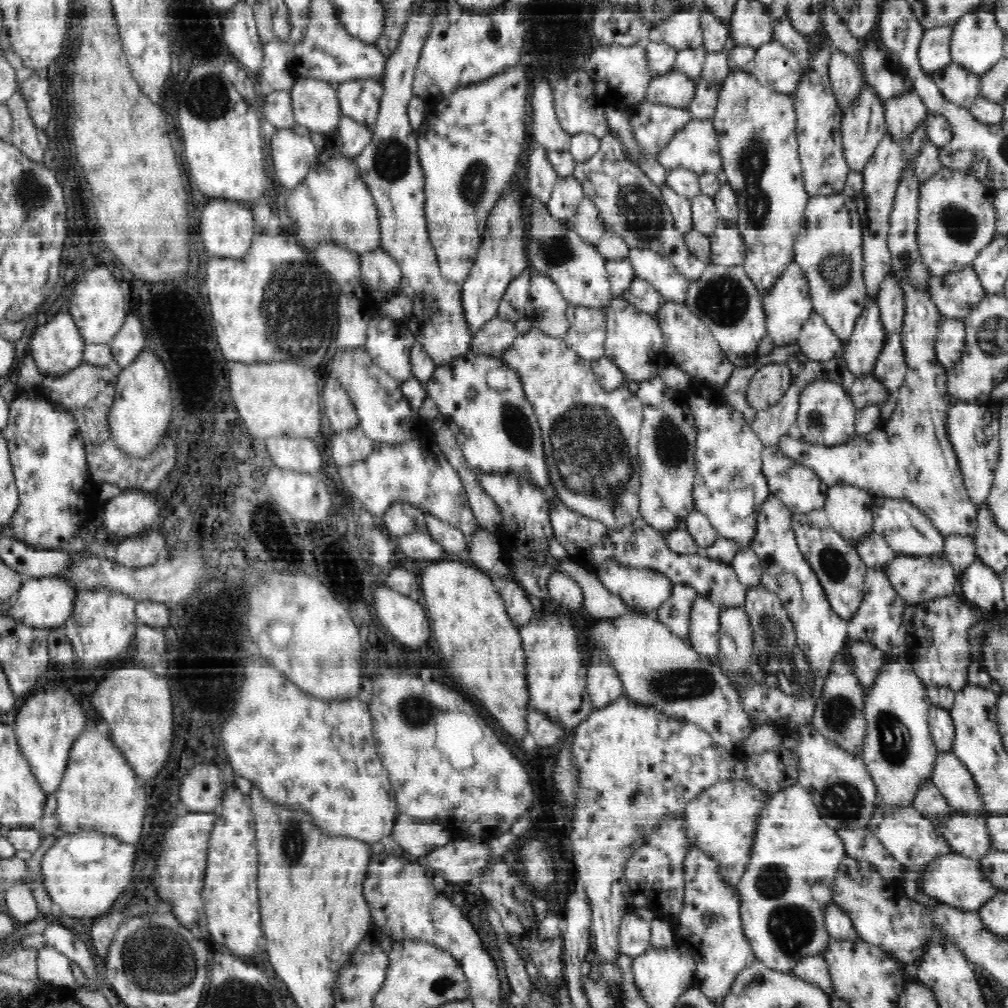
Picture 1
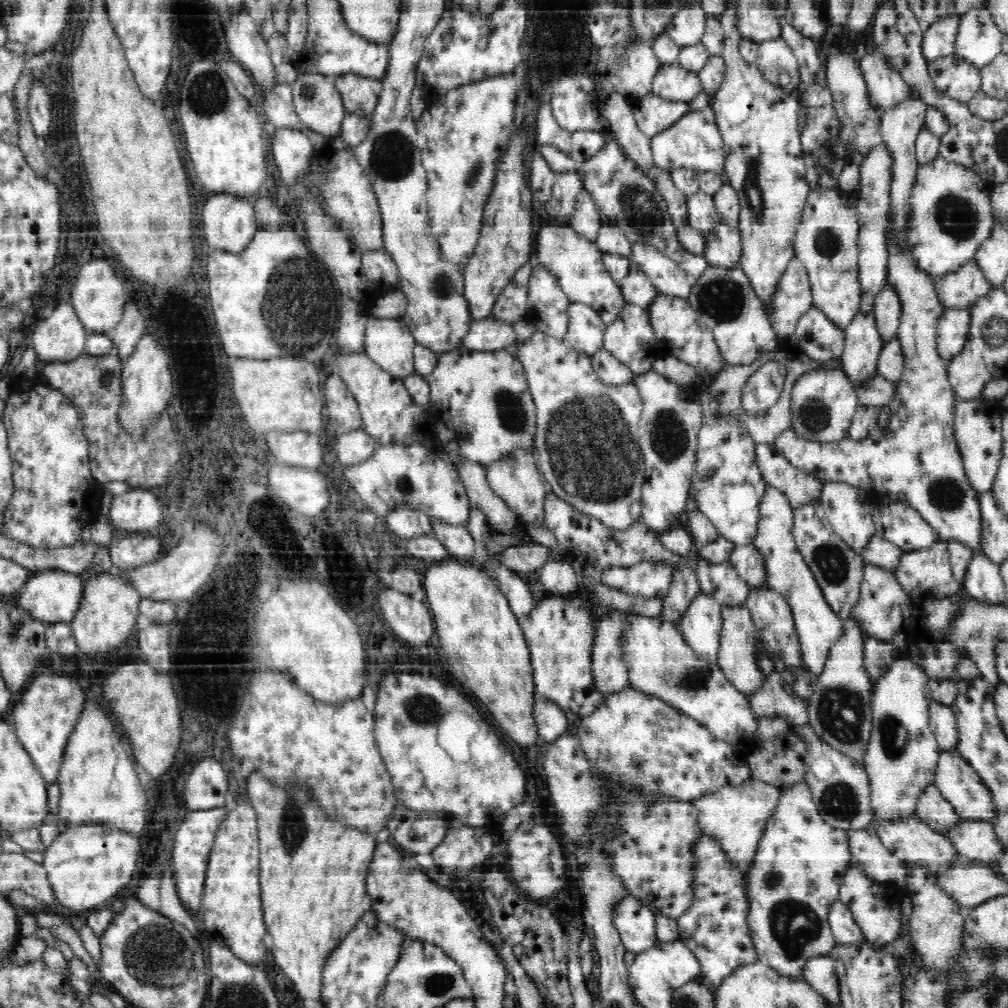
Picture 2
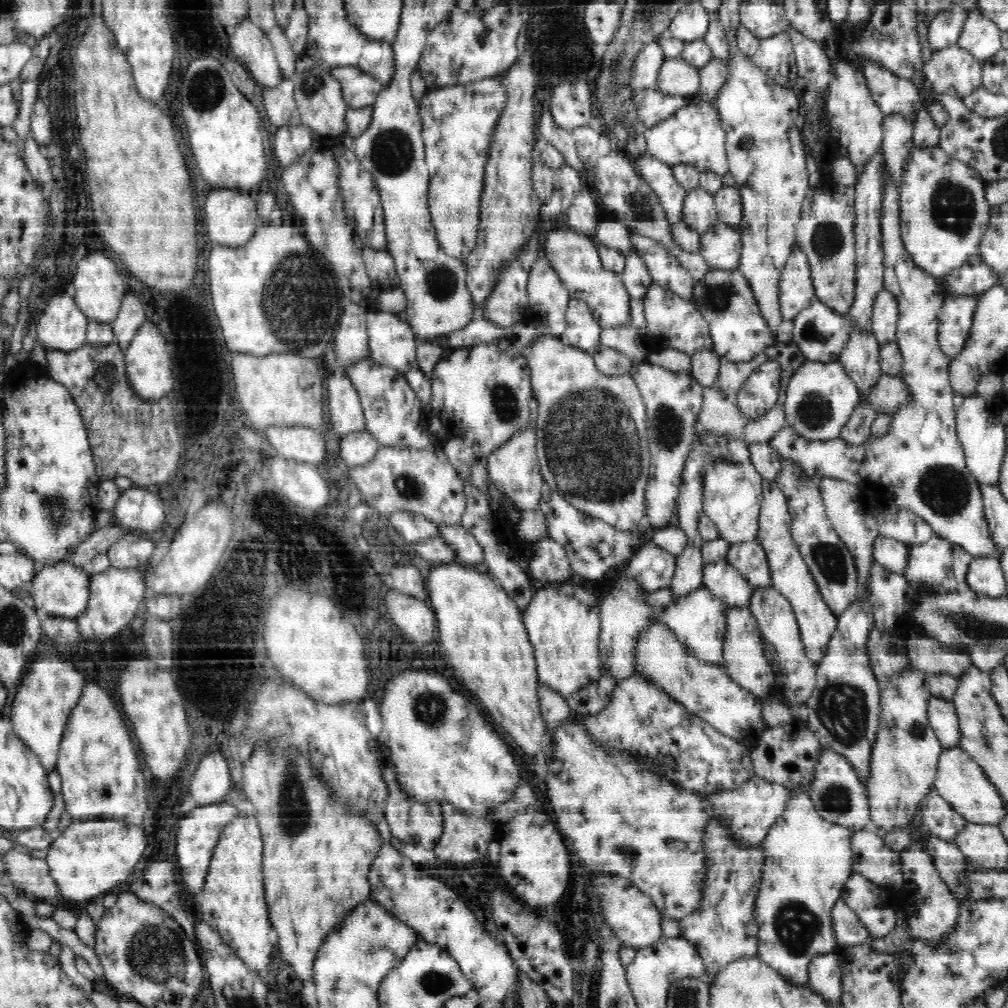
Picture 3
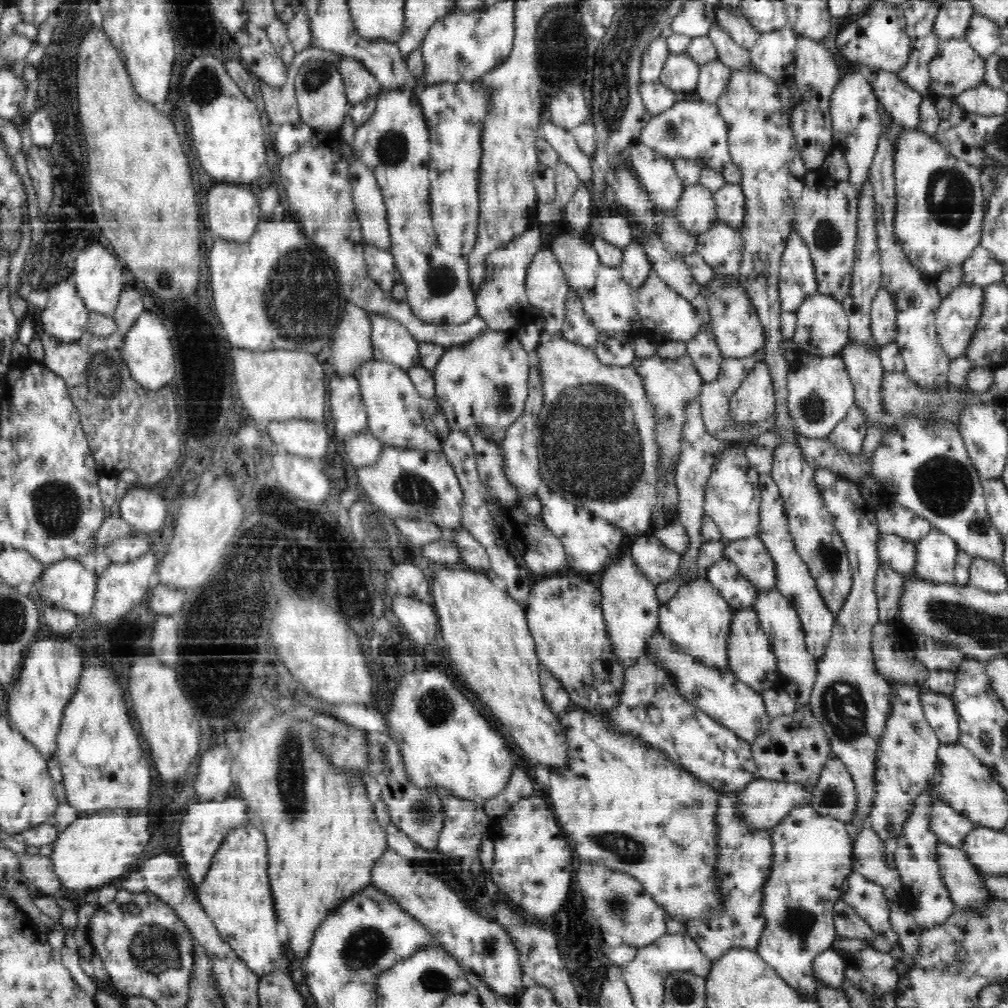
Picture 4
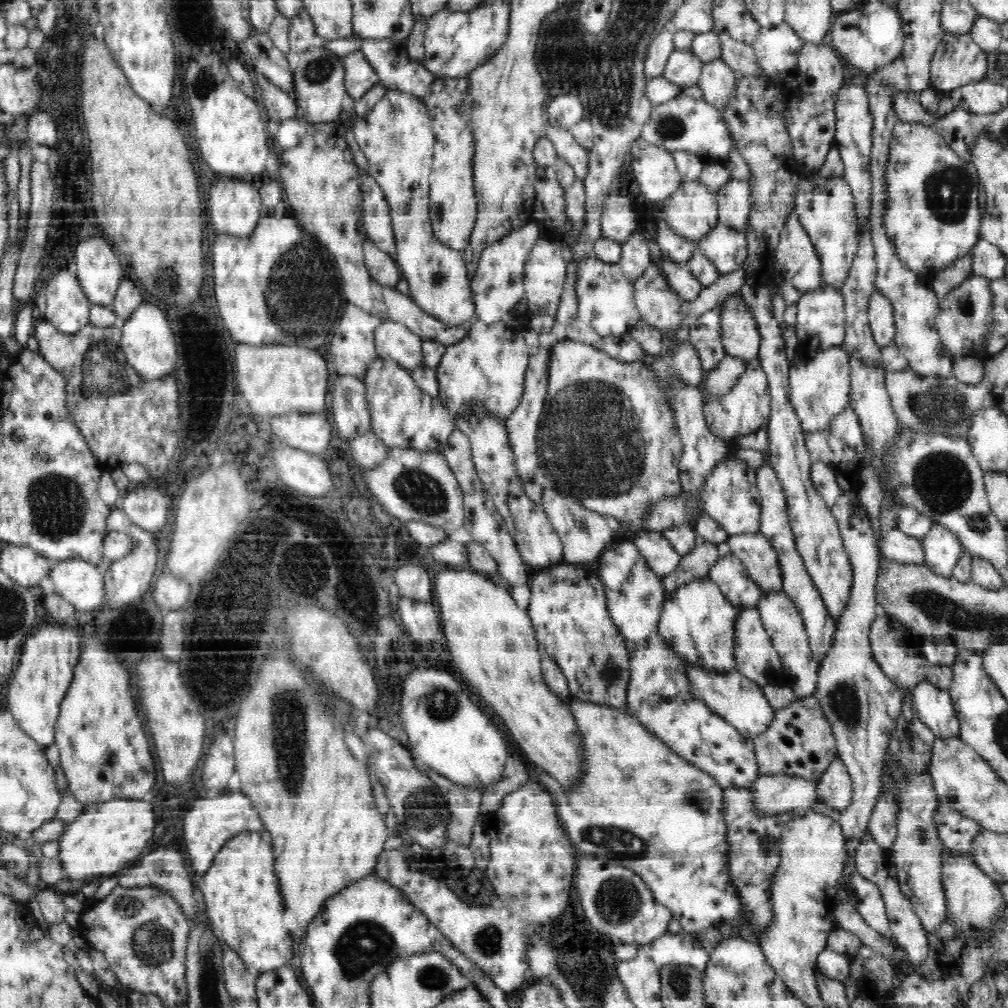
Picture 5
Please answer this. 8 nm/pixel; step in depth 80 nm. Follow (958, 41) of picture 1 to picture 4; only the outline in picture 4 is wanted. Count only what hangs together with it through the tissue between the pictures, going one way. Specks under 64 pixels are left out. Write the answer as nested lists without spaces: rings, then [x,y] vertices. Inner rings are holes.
[[[974,14],[969,28],[965,30],[964,40],[986,60],[1002,46],[1001,27],[983,15]]]

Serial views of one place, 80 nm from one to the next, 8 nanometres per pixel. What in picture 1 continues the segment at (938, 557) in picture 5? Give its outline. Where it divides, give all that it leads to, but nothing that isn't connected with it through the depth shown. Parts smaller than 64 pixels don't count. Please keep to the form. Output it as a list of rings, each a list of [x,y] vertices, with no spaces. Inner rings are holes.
[[[945,554],[936,559],[898,555],[897,558],[894,558],[882,569],[882,572],[884,572],[888,582],[894,587],[898,596],[902,597],[909,604],[952,596],[958,593],[958,581],[953,567],[945,559]]]

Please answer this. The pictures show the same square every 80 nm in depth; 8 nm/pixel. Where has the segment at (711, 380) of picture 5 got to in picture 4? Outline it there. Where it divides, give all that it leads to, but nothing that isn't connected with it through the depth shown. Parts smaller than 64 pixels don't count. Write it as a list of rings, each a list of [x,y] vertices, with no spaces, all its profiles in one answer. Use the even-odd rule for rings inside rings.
[[[763,352],[752,353],[751,357],[746,358],[725,358],[722,361],[720,372],[712,382],[703,384],[702,392],[699,394],[700,407],[702,407],[702,416],[706,431],[715,438],[726,440],[731,443],[735,441],[752,441],[758,436],[766,434],[766,432],[774,432],[776,430],[776,421],[772,416],[768,421],[761,421],[755,424],[736,423],[729,414],[729,400],[740,386],[741,382],[746,378],[747,372],[754,366],[755,362],[763,360]]]

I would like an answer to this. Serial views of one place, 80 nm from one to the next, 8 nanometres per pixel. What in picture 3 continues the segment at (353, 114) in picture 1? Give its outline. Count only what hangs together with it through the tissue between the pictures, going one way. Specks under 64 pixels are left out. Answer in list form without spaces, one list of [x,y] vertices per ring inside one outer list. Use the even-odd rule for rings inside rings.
[[[336,68],[332,70],[332,75],[340,83],[349,109],[373,106],[378,94],[385,87],[373,76],[356,68]]]

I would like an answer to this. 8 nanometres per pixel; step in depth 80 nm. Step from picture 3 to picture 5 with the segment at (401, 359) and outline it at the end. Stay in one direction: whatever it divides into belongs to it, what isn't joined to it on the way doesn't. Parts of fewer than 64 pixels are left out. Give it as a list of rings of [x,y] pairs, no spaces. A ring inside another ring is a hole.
[[[383,319],[374,330],[376,356],[392,359],[407,371],[423,365],[422,340],[407,326]]]

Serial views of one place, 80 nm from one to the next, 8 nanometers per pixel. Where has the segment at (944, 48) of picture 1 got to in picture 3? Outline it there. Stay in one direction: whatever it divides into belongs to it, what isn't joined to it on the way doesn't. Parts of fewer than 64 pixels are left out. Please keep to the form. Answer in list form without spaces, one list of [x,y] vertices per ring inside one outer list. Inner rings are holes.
[[[954,6],[950,12],[940,12],[929,22],[928,41],[932,52],[957,44],[969,10]]]

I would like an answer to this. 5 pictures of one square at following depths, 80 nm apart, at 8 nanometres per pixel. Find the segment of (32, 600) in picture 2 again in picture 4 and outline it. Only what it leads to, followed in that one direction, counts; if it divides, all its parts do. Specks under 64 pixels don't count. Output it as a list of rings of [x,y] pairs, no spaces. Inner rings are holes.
[[[66,559],[46,566],[34,591],[38,591],[46,605],[56,605],[56,608],[66,609],[70,613],[83,616],[88,614],[96,603],[97,576],[97,571],[88,571],[74,559]]]

